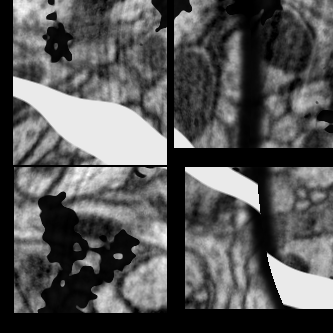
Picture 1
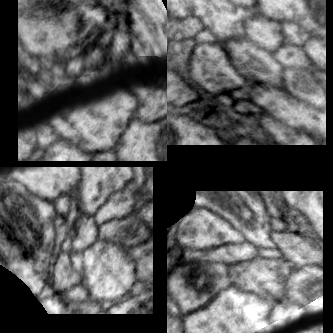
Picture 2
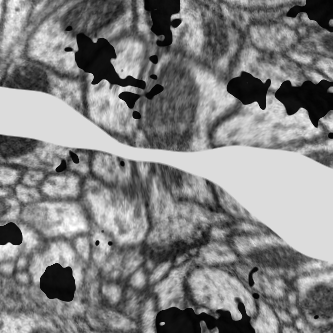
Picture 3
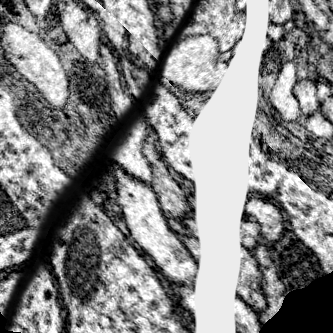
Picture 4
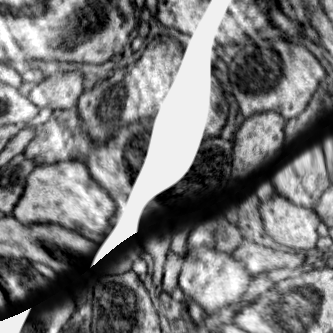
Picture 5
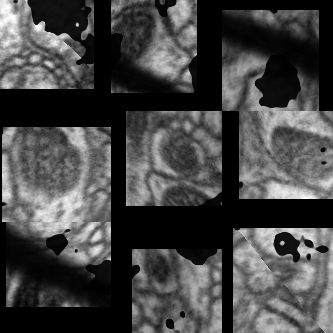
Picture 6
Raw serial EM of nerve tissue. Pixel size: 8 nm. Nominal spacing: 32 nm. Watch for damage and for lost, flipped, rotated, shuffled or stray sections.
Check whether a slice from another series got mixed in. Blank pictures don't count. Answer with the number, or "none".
4

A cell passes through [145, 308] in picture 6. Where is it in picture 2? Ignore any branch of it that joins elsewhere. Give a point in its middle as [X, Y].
[296, 58]

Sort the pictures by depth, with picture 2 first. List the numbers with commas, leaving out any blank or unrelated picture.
2, 5, 1, 3, 6

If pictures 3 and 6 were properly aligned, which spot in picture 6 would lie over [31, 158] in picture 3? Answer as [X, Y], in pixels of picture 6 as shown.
[161, 42]

